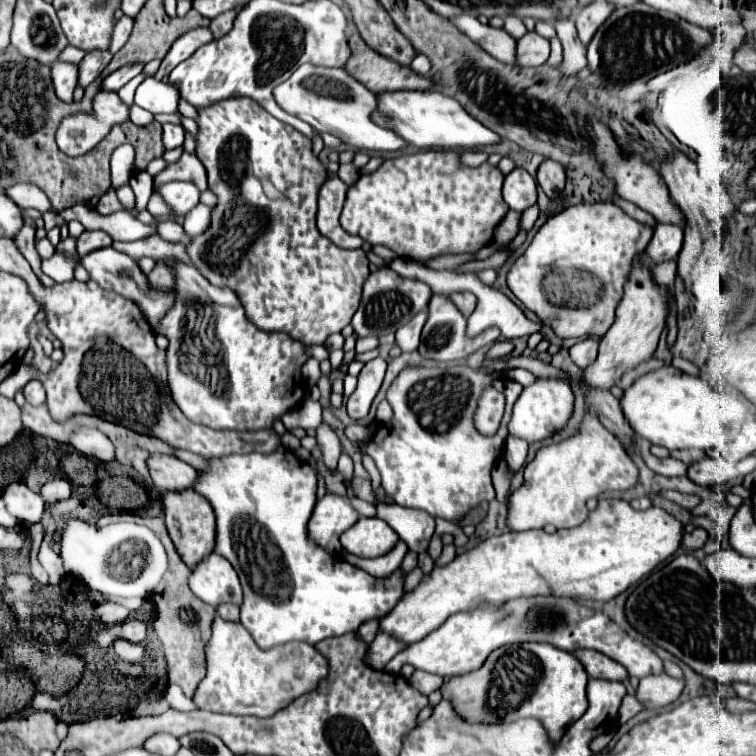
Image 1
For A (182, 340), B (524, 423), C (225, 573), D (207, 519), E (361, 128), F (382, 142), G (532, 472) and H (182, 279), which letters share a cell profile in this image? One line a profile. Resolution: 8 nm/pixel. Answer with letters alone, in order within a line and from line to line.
A H
B
C
D
E F
G

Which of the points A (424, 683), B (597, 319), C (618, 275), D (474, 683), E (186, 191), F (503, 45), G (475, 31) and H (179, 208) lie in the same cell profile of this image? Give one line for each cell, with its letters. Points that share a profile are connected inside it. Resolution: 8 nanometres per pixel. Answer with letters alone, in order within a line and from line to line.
A
B C
D
E H
F G

